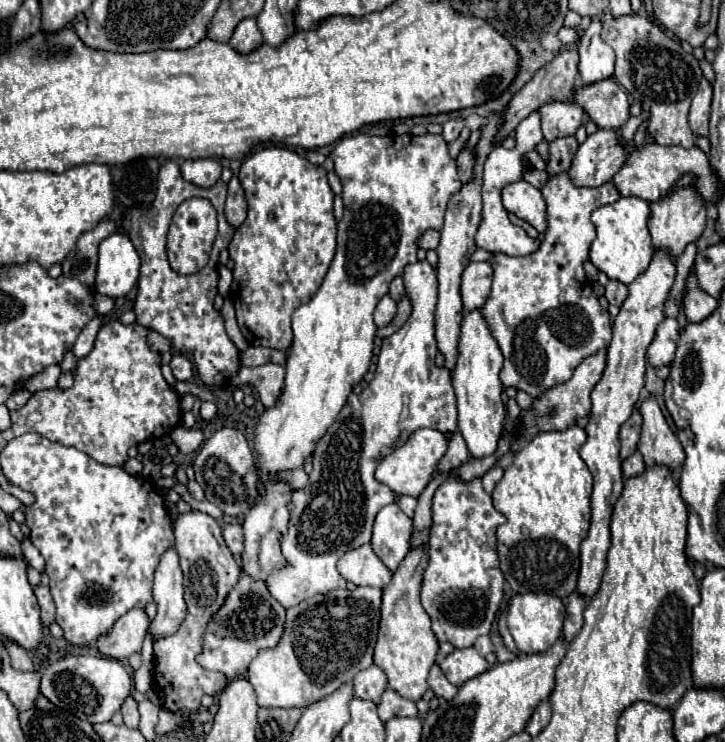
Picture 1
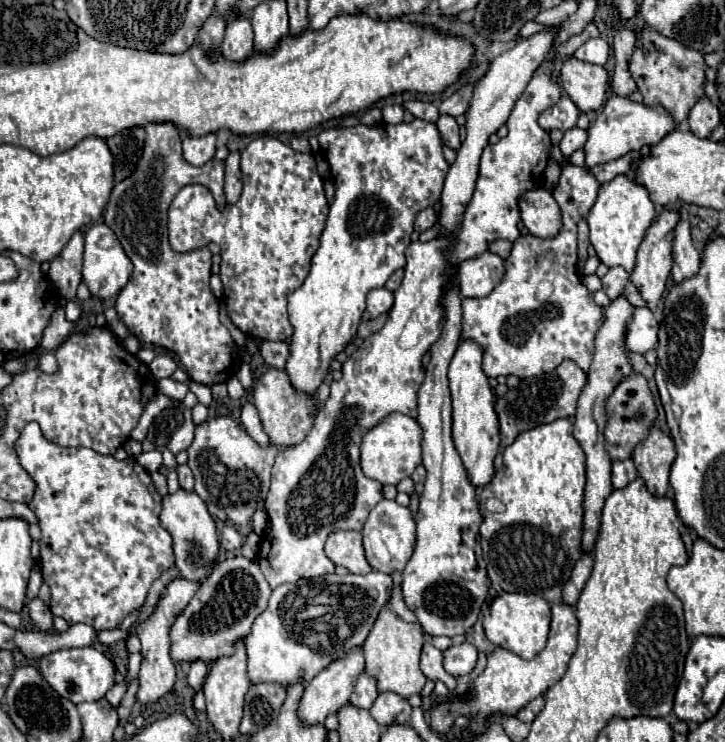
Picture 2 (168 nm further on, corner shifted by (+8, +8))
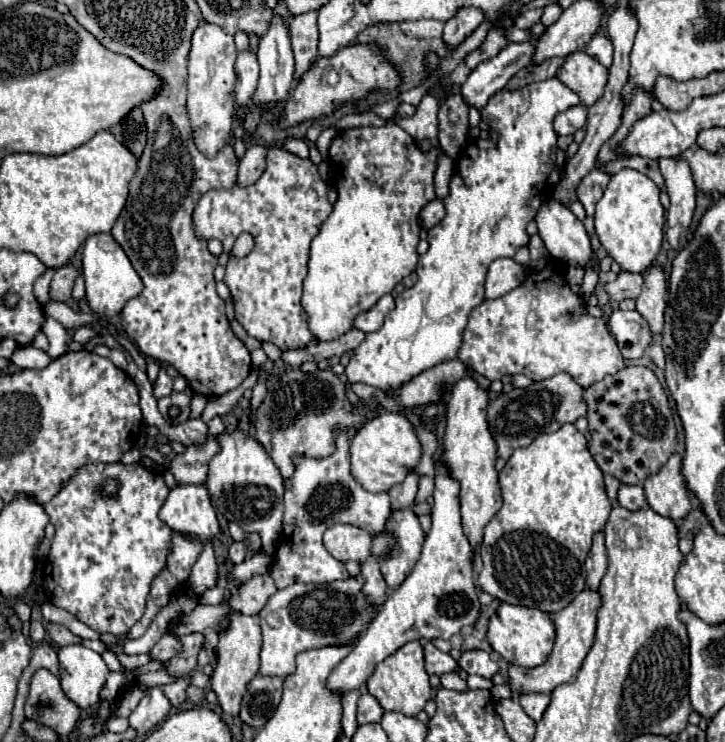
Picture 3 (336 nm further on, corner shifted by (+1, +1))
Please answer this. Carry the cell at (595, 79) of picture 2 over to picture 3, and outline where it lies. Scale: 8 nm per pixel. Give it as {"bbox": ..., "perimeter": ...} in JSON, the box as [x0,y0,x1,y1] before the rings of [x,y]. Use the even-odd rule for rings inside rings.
{"bbox":[556,50,608,106],"perimeter":[[[578,50],[566,56],[562,68],[558,68],[556,78],[576,92],[584,106],[592,106],[604,92],[608,70],[598,64],[598,60]]]}

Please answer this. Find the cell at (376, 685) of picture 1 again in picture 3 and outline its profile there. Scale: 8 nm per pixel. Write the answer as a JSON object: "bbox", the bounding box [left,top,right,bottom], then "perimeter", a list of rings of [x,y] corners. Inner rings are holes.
{"bbox":[356,692,384,726],"perimeter":[[[364,692],[364,694],[360,696],[360,700],[358,700],[358,714],[356,714],[358,724],[362,726],[362,724],[380,722],[380,720],[382,720],[382,714],[384,714],[384,710],[382,710],[382,706],[378,704],[378,700],[376,700],[372,694]]]}

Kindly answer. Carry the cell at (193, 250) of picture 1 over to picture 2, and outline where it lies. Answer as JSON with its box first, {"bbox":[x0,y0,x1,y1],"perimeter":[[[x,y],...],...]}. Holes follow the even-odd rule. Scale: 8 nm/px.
{"bbox":[167,135,329,341],"perimeter":[[[263,135],[253,139],[241,151],[241,181],[243,193],[235,205],[227,205],[223,211],[215,207],[215,201],[209,189],[203,185],[183,187],[168,211],[167,229],[169,245],[177,253],[189,253],[209,243],[221,247],[221,271],[223,297],[227,305],[229,319],[249,337],[267,339],[267,341],[289,341],[293,327],[287,317],[287,297],[303,285],[315,249],[319,249],[319,233],[327,221],[329,203],[325,199],[323,181],[317,173],[315,159],[309,153],[297,153],[283,141]]]}

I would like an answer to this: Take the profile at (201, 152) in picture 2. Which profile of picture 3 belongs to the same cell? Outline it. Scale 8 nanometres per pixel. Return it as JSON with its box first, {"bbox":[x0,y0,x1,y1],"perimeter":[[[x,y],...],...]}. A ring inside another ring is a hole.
{"bbox":[188,22,236,156],"perimeter":[[[202,22],[194,30],[190,56],[188,56],[188,118],[194,132],[194,142],[200,152],[206,156],[214,156],[222,146],[232,140],[232,120],[234,120],[234,62],[236,48],[234,38],[226,34],[220,26]]]}

